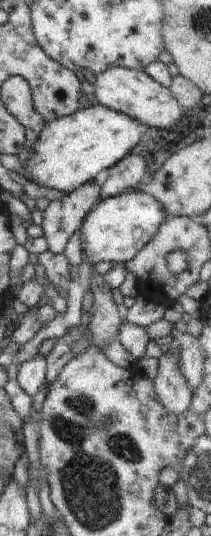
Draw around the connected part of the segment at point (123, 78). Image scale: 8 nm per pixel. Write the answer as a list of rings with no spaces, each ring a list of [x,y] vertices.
[[[111,66],[109,70],[105,70],[101,74],[94,74],[90,79],[93,85],[93,94],[95,94],[99,105],[106,106],[109,110],[114,110],[119,114],[125,114],[125,116],[141,122],[143,126],[149,128],[154,126],[157,129],[169,128],[183,114],[184,109],[179,106],[170,88],[153,80],[145,71]]]

